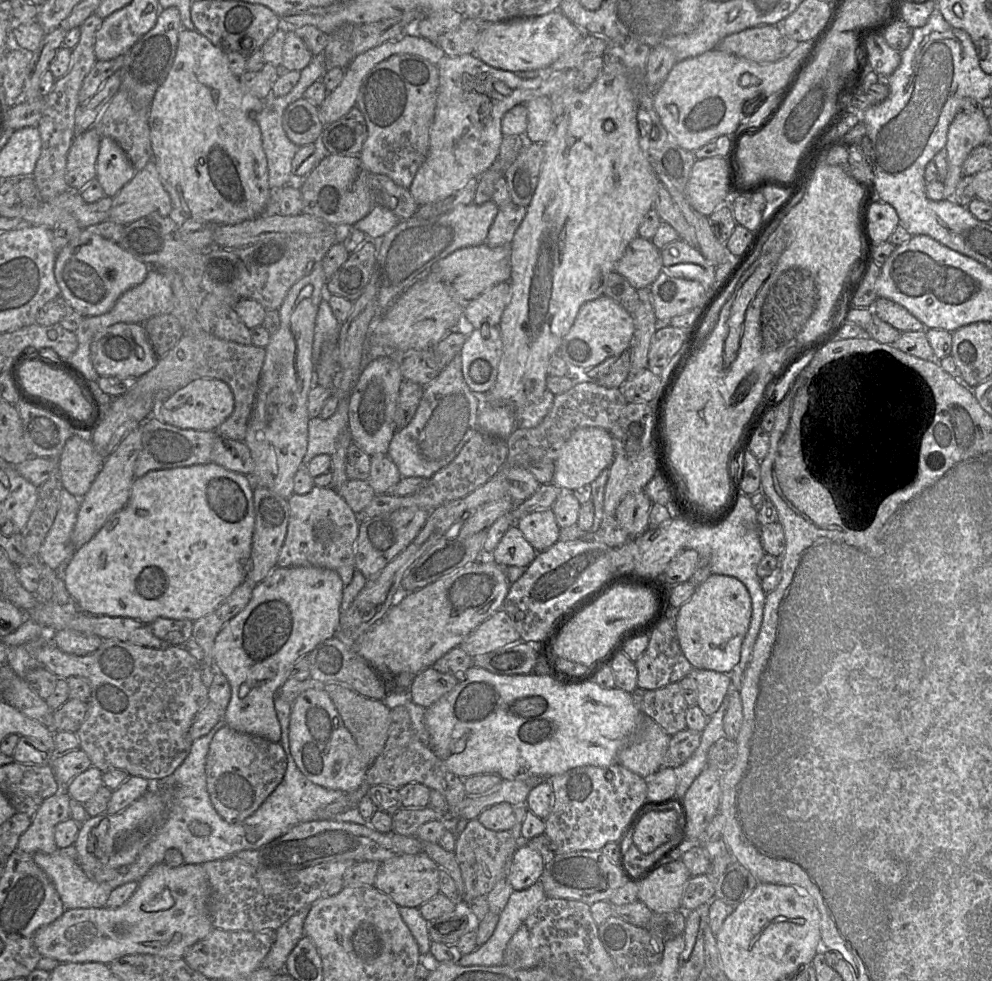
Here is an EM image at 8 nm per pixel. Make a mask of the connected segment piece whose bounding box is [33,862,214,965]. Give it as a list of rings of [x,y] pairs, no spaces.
[[[165,862],[155,865],[151,870],[139,881],[139,886],[135,893],[122,906],[117,908],[76,908],[65,910],[65,912],[52,923],[38,929],[34,934],[34,944],[42,956],[42,958],[52,958],[59,963],[86,963],[98,962],[110,964],[114,960],[133,954],[150,954],[168,959],[183,959],[188,948],[199,940],[206,937],[214,928],[209,914],[210,884],[206,872],[202,864],[182,864],[179,867],[170,867]]]

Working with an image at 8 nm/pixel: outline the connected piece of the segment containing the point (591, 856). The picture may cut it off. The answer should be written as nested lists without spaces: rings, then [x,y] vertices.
[[[575,851],[568,853],[557,853],[555,857],[545,863],[543,873],[539,879],[547,898],[571,899],[591,905],[598,901],[609,900],[614,893],[626,883],[619,868],[601,851]]]

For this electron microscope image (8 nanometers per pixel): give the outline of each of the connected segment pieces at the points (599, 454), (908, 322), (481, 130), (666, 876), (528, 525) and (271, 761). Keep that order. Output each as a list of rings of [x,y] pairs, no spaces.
[[[601,427],[577,428],[562,446],[554,461],[555,472],[552,483],[569,490],[591,484],[604,469],[612,465],[614,458],[613,439],[607,430]]]
[[[878,298],[873,306],[873,312],[901,333],[926,329],[926,326],[906,308],[887,298]]]
[[[473,54],[445,55],[436,66],[439,87],[429,150],[409,189],[419,205],[452,195],[497,161],[504,136],[501,123],[506,112],[534,98],[550,97],[565,86],[565,71],[553,71],[548,78],[523,79],[514,72],[490,66]]]
[[[681,860],[656,867],[637,882],[638,900],[653,913],[681,911],[681,901],[690,874]]]
[[[552,508],[527,514],[515,524],[537,553],[546,551],[559,541],[560,527]]]
[[[228,725],[211,740],[206,757],[207,790],[217,813],[230,824],[251,816],[282,782],[287,758],[279,742],[238,732]]]

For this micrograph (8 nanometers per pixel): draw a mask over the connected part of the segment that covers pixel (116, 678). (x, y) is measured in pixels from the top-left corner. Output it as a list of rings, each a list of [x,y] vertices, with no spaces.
[[[103,639],[98,649],[85,656],[68,654],[59,649],[53,642],[45,644],[37,649],[34,658],[40,666],[49,670],[58,678],[68,678],[70,676],[79,676],[88,680],[91,687],[91,694],[87,700],[88,709],[86,718],[80,728],[75,733],[80,741],[80,749],[83,750],[90,758],[93,767],[98,768],[101,772],[112,769],[126,771],[130,776],[145,778],[152,783],[171,775],[182,764],[188,756],[193,741],[189,736],[189,731],[196,715],[208,702],[208,687],[202,681],[201,662],[193,657],[182,645],[168,645],[164,648],[146,647],[135,643],[121,641],[119,639]]]

